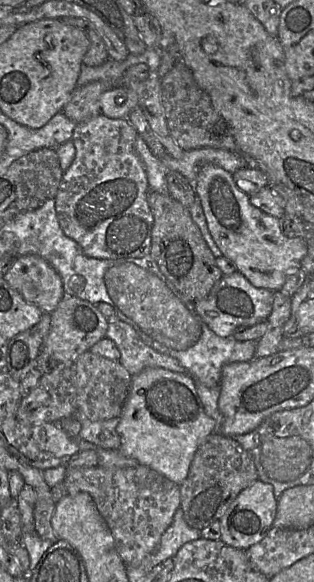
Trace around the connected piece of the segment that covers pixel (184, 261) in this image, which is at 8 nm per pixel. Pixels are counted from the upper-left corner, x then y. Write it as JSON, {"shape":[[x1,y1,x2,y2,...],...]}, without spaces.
{"shape":[[149,190,148,203,154,216,151,232,150,255,160,271,176,290,187,299,197,302,204,299,223,277,203,235,193,221,189,208,170,195]]}

